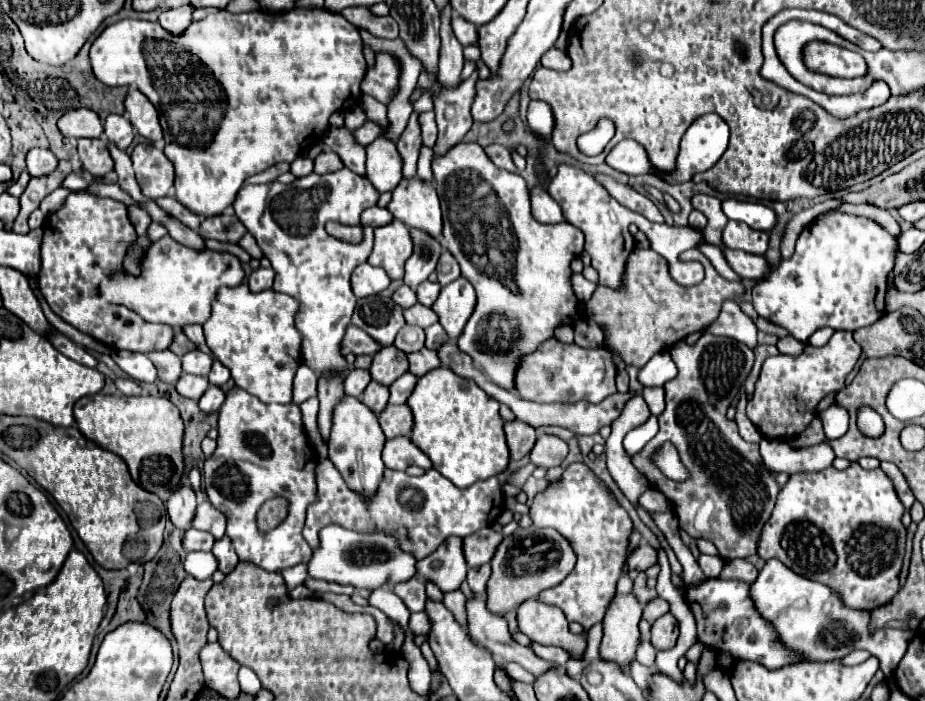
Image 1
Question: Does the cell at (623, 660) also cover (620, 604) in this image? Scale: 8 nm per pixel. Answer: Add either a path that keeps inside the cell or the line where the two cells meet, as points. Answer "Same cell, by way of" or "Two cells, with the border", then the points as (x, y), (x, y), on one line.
Same cell, by way of (622, 655)

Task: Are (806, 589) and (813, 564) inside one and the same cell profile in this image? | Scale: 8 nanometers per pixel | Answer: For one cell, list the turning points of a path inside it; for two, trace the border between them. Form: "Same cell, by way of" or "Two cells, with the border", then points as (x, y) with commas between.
Two cells, with the border (765, 561), (771, 557), (777, 558), (796, 574), (820, 584), (825, 584), (829, 589), (832, 589), (840, 597), (845, 607), (869, 611)

